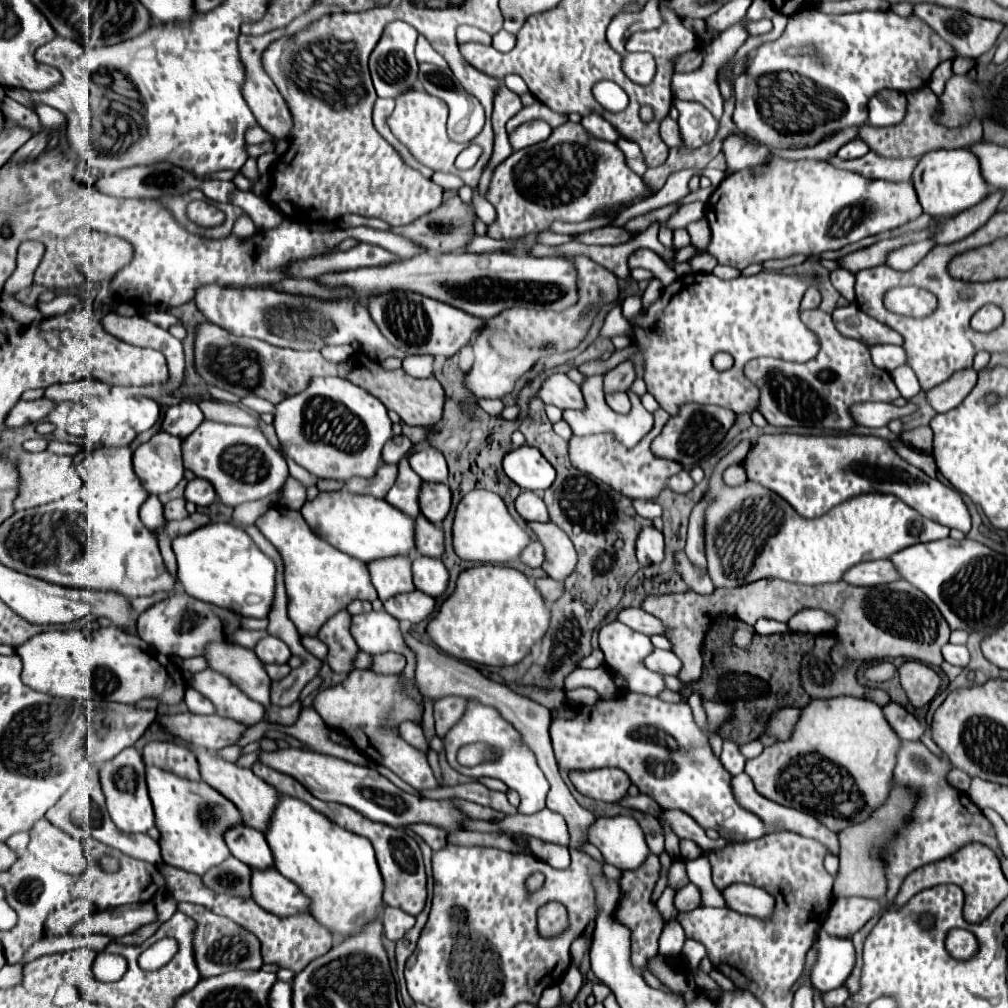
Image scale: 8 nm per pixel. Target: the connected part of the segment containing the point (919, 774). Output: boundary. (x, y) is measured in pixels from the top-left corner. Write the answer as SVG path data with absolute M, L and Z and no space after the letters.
M903 741L899 759L897 759L897 767L895 767L895 783L911 785L911 787L919 789L919 799L917 799L917 807L915 807L911 825L901 831L899 839L889 847L889 851L885 855L887 881L889 881L885 907L889 907L889 911L897 909L893 905L893 901L899 893L905 877L911 871L915 871L917 867L939 861L971 841L979 841L989 847L997 847L997 839L993 839L993 829L989 827L989 821L985 819L981 809L977 805L973 805L965 793L961 793L945 783L945 773L949 769L951 769L951 765L947 763L947 759L935 757L921 741L917 741L917 743Z

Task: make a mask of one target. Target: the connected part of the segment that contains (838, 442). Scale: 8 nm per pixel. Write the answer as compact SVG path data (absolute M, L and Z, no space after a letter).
M767 435L761 445L757 449L753 447L747 455L743 467L749 479L775 491L805 519L821 517L857 495L893 493L931 521L955 527L963 533L969 533L971 529L971 517L961 495L939 483L939 479L931 479L921 469L909 465L879 437Z

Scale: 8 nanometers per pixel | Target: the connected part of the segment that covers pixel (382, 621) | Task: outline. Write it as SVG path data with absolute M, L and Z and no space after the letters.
M369 611L353 615L351 633L361 651L369 654L382 654L393 651L407 657L407 679L415 685L415 651L405 643L401 625L387 611Z

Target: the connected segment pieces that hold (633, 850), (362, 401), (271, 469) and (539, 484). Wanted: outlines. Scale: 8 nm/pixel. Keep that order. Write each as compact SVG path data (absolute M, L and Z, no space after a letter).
M629 815L597 819L597 827L593 827L593 835L589 835L589 843L603 853L609 865L615 865L621 871L641 867L651 855L643 829Z
M313 377L305 391L275 407L275 431L281 449L317 479L371 479L381 465L381 449L393 437L391 419L369 391L341 377Z
M205 419L189 437L183 439L183 459L189 471L213 483L219 501L229 507L263 499L279 491L289 477L285 457L269 445L257 427L225 425Z
M535 447L513 449L503 459L503 469L507 477L525 491L541 493L549 489L555 481L555 469Z

